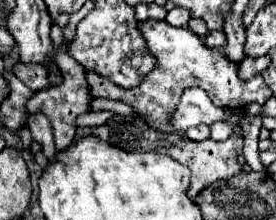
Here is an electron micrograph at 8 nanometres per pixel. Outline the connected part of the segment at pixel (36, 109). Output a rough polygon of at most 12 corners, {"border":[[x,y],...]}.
{"border":[[55,51],[63,83],[33,93],[25,109],[51,121],[57,149],[75,139],[77,117],[91,111],[85,69]]}

